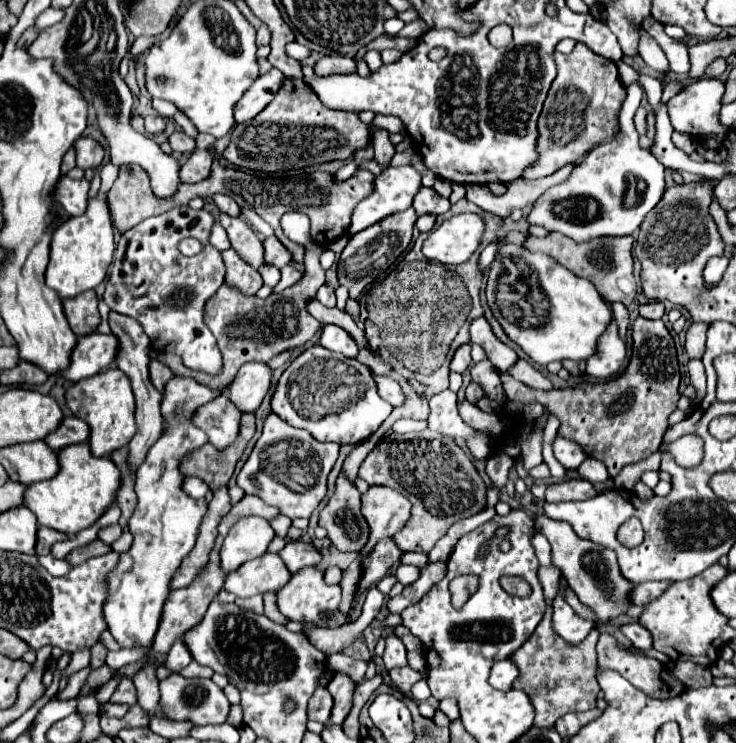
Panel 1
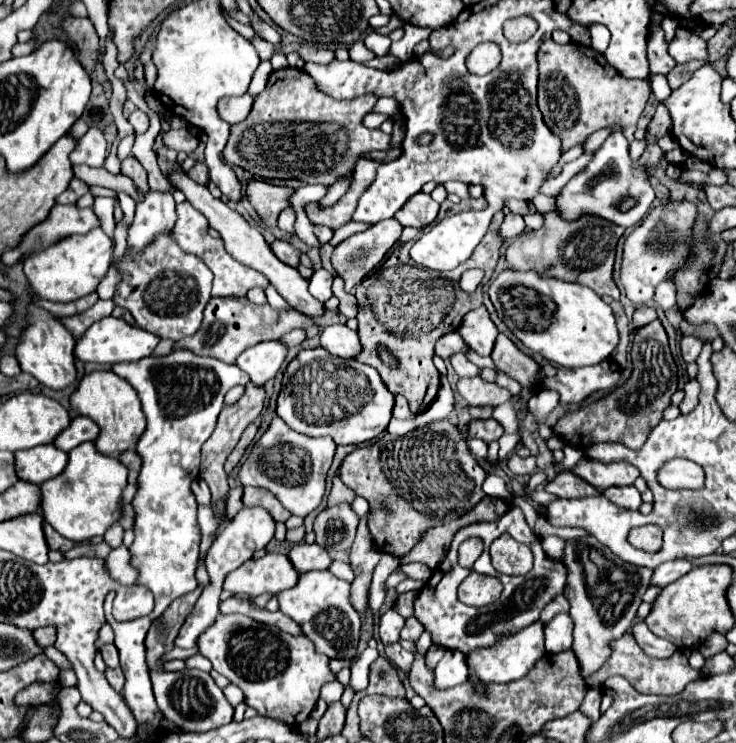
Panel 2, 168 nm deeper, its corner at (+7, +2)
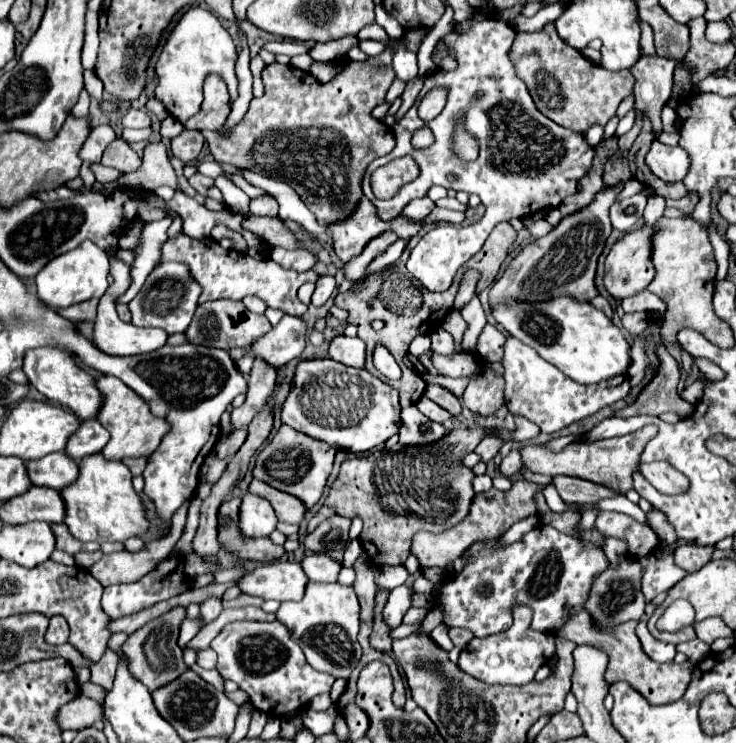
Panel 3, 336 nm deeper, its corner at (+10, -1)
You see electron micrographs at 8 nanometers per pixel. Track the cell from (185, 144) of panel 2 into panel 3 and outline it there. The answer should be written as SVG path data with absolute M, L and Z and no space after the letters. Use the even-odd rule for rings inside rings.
M182 131L178 137L172 139L172 153L184 163L190 163L198 157L202 145L204 137L200 131Z

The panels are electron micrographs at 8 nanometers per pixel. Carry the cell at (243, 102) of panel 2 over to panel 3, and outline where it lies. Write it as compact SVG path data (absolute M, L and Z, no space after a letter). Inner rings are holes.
M208 75L208 79L204 81L202 111L192 119L188 119L184 123L184 129L216 131L218 127L222 127L228 113L230 113L230 95L228 95L226 83L216 75Z

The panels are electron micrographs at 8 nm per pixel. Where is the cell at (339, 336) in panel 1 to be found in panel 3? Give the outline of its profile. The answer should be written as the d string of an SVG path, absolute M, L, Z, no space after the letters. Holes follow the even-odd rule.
M346 335L334 337L330 341L330 359L348 367L364 369L364 363L366 363L364 341L358 337L346 337Z

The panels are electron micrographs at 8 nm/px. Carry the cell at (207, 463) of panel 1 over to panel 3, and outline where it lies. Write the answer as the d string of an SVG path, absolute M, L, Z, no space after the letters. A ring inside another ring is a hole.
M236 429L234 433L226 435L226 437L218 443L216 455L218 455L220 459L224 459L224 457L228 457L228 455L234 455L234 453L242 447L244 441L246 441L246 429Z

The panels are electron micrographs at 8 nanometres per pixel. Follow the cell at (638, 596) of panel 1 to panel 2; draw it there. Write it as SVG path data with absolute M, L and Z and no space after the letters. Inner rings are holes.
M673 560L673 562L667 562L667 564L661 564L659 568L653 570L653 576L651 576L651 584L649 586L659 586L659 588L665 588L667 584L675 582L677 578L681 578L683 574L687 574L691 570L691 562L687 560Z

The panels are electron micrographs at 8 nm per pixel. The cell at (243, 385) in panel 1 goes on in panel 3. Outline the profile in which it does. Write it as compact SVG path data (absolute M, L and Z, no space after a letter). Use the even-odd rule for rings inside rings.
M284 315L268 335L262 335L252 347L250 355L260 355L272 367L286 365L288 361L300 357L306 347L306 331L308 325L302 317Z

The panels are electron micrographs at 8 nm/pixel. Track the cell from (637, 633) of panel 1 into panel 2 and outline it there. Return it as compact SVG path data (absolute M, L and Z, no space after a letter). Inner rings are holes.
M637 622L633 624L631 628L631 634L635 636L637 644L641 646L641 650L653 658L669 658L673 656L673 652L677 650L669 640L663 640L663 638L657 638L645 622Z

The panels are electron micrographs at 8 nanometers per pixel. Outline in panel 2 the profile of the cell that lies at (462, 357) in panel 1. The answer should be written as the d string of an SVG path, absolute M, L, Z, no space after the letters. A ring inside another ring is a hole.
M449 332L449 334L445 334L443 338L439 338L439 342L437 342L437 346L435 346L435 354L441 356L443 360L447 360L447 358L451 358L453 354L463 352L463 348L465 348L465 342L463 342L463 338L459 336L459 332Z

